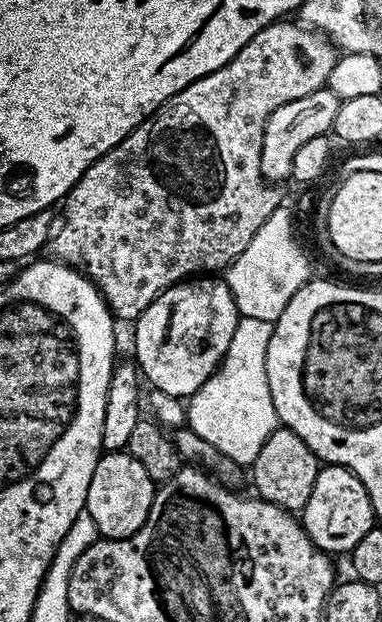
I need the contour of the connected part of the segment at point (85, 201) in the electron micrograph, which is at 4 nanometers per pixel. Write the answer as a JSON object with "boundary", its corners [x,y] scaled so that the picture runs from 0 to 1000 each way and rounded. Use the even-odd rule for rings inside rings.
{"boundary":[[[720,35],[681,55],[670,55],[644,72],[607,92],[592,105],[513,132],[503,132],[482,145],[471,145],[448,161],[432,161],[414,175],[385,190],[364,206],[348,206],[319,227],[312,228],[283,248],[272,248],[241,267],[230,267],[225,278],[188,299],[188,305],[168,317],[160,330],[162,347],[173,355],[149,362],[147,371],[131,381],[126,405],[139,416],[202,431],[207,437],[243,450],[259,469],[288,494],[291,503],[312,516],[359,516],[361,506],[411,479],[429,465],[479,450],[505,445],[518,439],[560,441],[589,434],[613,423],[615,415],[634,407],[639,395],[670,383],[670,370],[691,363],[696,352],[741,326],[736,301],[709,299],[686,283],[681,273],[681,241],[691,235],[691,203],[712,183],[712,177],[733,177],[754,164],[775,164],[775,158],[796,158],[796,151],[817,151],[827,145],[856,140],[869,119],[869,106],[882,100],[890,84],[874,76],[851,55],[817,45],[804,45],[788,37],[749,39],[759,35]]]}

